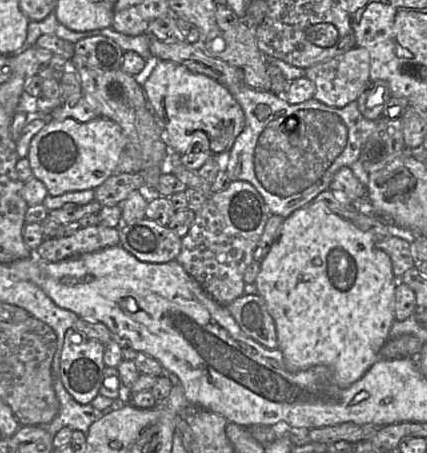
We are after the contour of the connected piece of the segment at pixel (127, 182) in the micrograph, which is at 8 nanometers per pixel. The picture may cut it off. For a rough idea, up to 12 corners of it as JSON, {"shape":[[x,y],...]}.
{"shape":[[139,173],[113,174],[95,190],[102,206],[121,205],[144,186]]}

